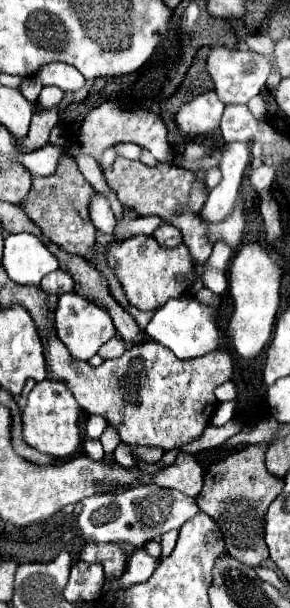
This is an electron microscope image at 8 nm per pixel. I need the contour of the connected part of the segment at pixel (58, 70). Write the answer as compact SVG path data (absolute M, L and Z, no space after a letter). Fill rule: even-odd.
M52 62L38 70L36 74L44 86L58 86L64 92L74 92L84 86L84 76L70 64Z

